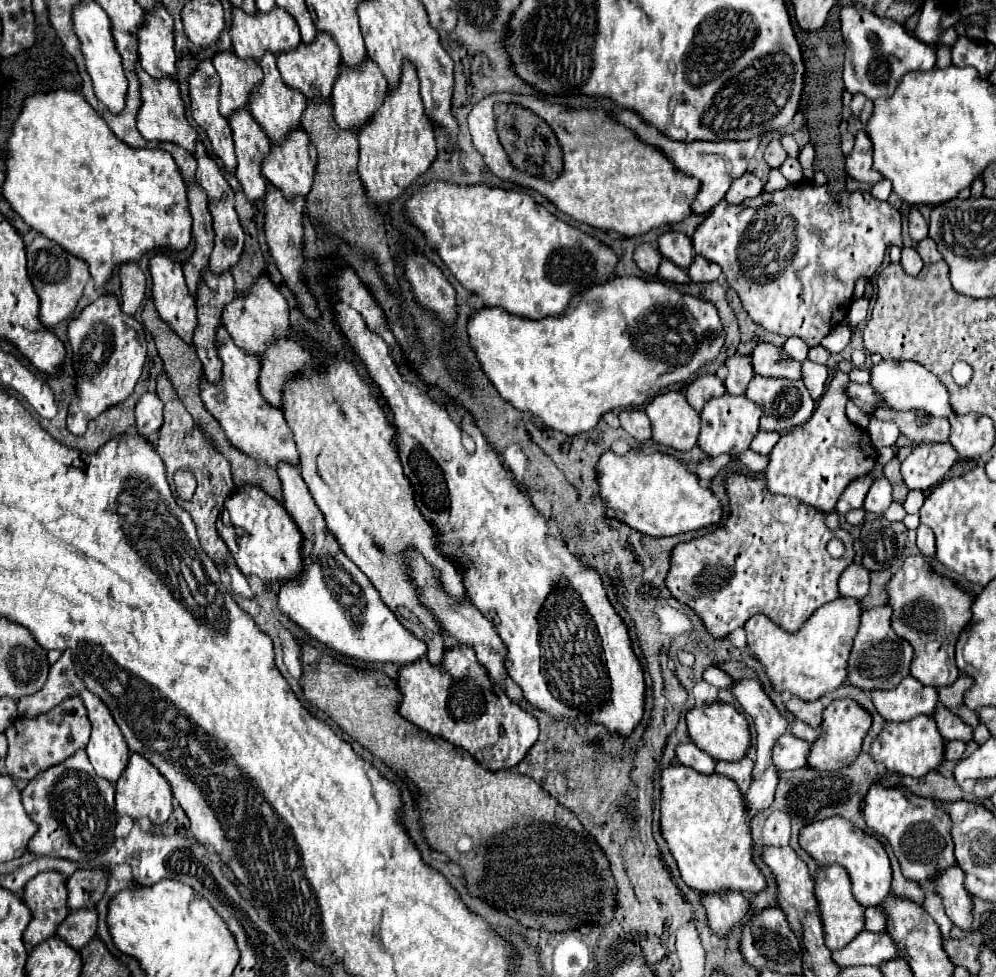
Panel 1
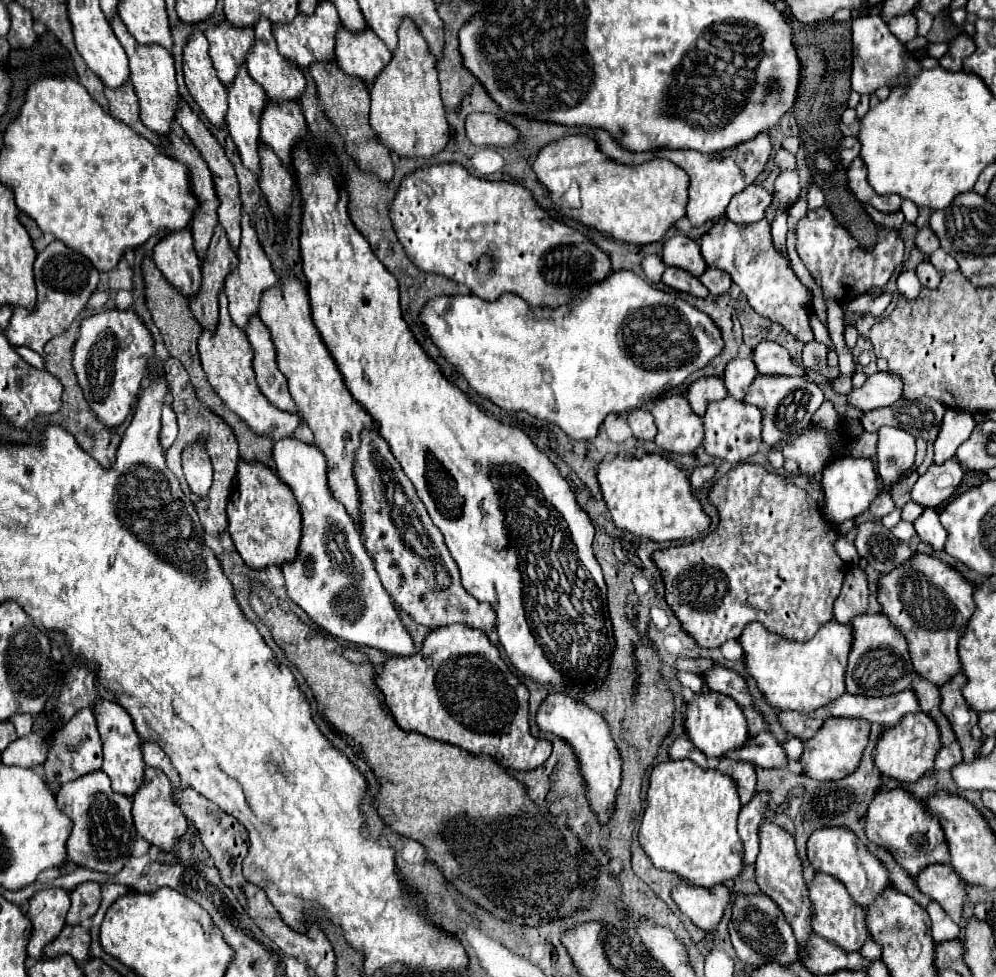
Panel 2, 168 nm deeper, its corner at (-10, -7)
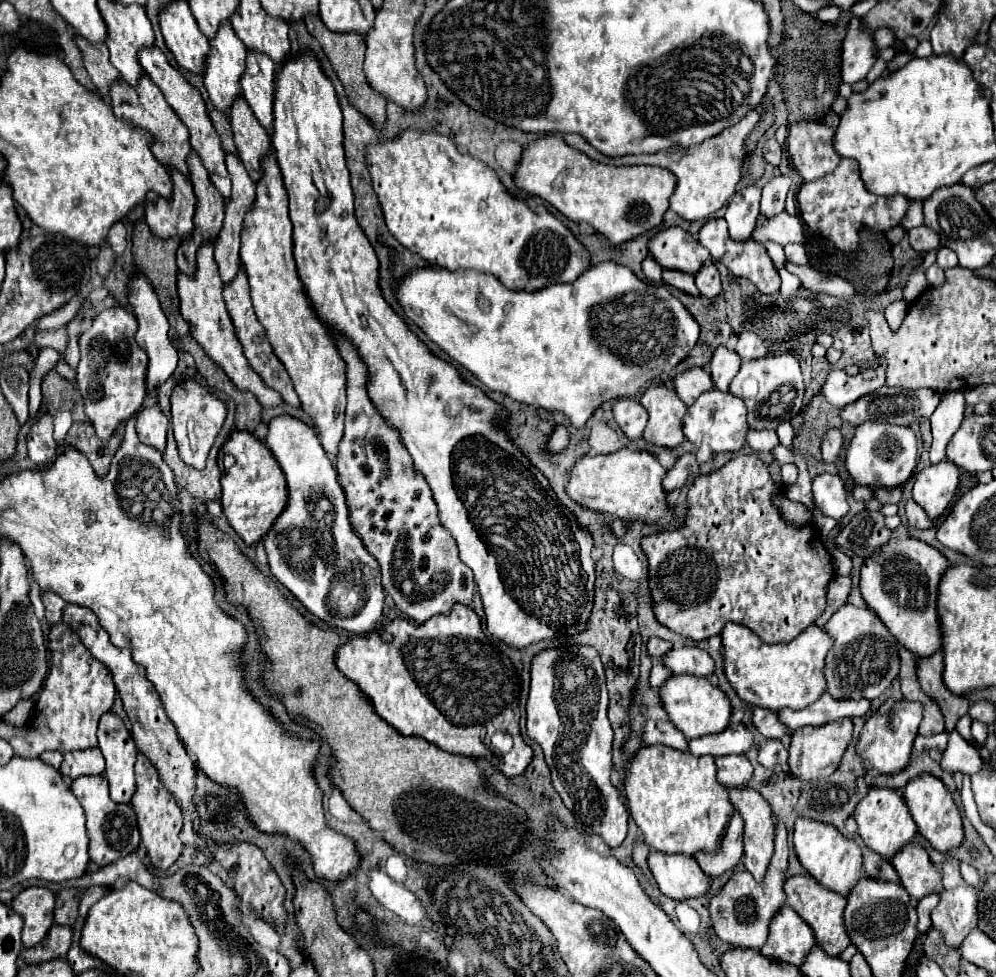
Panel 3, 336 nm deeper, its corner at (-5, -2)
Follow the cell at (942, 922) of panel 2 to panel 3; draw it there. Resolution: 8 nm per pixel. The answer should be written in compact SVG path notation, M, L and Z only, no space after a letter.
M927 894L917 904L917 914L919 914L917 930L921 934L925 934L931 928L931 910L933 910L933 906L937 906L937 894Z

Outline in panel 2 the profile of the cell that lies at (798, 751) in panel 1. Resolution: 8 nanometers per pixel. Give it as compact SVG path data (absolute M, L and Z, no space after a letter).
M760 733L758 737L750 737L744 747L738 751L730 751L732 759L750 761L760 767L788 767L788 755L780 741L772 733Z

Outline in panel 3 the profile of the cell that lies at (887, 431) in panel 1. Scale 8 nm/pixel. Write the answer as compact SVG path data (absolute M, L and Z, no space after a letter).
M863 422L845 450L845 468L855 484L893 488L905 484L917 462L917 438L909 426L895 426L885 422Z

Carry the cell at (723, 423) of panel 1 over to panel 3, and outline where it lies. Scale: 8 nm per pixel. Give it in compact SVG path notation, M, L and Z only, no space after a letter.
M711 388L703 392L695 400L695 404L687 408L687 414L681 420L681 428L685 438L695 446L701 446L703 442L707 442L713 452L739 452L745 444L745 430L749 430L747 410L741 398L735 398L729 392Z

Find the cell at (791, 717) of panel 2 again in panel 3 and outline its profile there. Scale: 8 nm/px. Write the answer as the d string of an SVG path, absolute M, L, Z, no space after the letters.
M755 706L751 720L761 736L777 738L777 740L785 738L785 726L781 726L781 722L777 720L777 714L773 710L765 710L765 708Z

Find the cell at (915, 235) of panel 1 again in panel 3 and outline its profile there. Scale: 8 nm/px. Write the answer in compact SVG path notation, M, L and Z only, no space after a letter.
M927 226L911 228L911 230L907 232L907 236L909 236L911 248L913 248L915 252L919 252L919 254L925 254L925 252L929 252L929 250L933 250L933 248L939 246L937 234L935 234L931 228L927 228Z

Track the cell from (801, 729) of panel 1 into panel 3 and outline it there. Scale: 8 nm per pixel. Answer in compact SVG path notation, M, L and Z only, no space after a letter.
M765 740L759 744L757 762L765 768L775 768L779 762L787 762L787 746L781 740Z

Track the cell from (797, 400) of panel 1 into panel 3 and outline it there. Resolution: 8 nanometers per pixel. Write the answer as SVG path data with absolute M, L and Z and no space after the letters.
M767 354L757 360L743 362L731 380L729 394L741 398L747 406L747 422L755 430L775 430L783 420L791 420L801 410L805 384L799 362L793 354Z

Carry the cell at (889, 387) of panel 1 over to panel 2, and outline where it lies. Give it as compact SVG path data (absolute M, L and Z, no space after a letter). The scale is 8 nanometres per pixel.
M878 371L868 377L864 387L852 389L848 393L848 403L862 411L872 411L878 407L892 407L902 397L904 397L902 377L892 371Z

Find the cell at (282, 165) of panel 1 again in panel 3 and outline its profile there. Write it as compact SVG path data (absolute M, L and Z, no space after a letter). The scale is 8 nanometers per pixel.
M249 50L247 68L241 76L241 88L255 118L267 132L271 132L273 126L273 78L275 62L267 54Z

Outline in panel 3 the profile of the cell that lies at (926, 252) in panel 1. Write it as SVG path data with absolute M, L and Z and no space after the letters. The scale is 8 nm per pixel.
M941 248L939 254L937 254L937 266L941 266L943 270L949 270L949 268L955 268L959 266L959 260L957 260L957 254L953 254L953 250L949 248Z

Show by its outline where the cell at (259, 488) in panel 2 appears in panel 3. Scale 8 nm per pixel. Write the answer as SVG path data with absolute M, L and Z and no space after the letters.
M233 428L229 440L223 444L223 452L229 452L237 458L237 464L229 470L223 470L221 476L223 514L233 526L233 530L247 544L255 544L269 532L269 526L273 526L277 514L281 514L281 510L285 508L287 486L285 486L283 470L277 464L271 450L247 430Z

